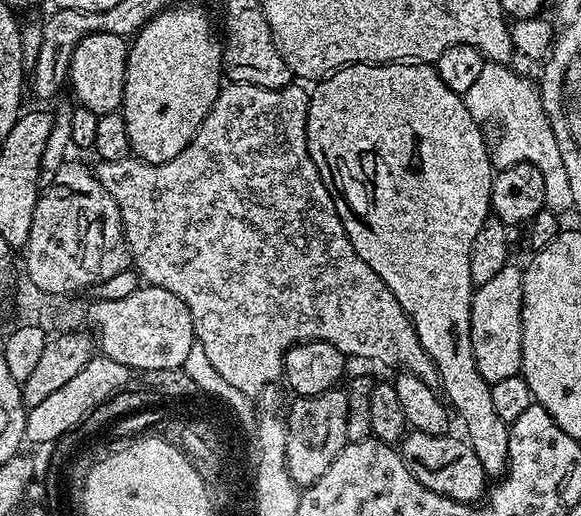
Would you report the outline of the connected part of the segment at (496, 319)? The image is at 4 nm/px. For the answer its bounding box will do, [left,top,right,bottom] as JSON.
[471,262,523,384]

